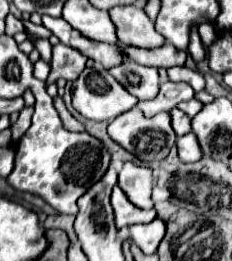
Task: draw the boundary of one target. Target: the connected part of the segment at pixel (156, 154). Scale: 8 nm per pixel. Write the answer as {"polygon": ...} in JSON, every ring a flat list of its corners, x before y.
{"polygon":[[139,108,119,114,109,124,109,138,143,162,163,160,175,144,169,112,145,118]]}

